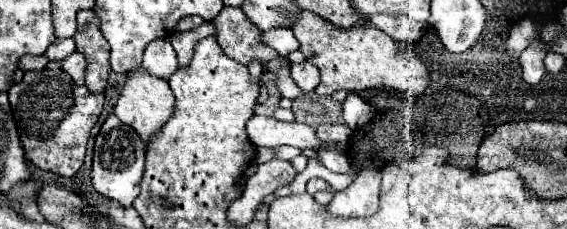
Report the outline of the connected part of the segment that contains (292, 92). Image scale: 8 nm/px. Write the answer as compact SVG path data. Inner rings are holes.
M284 59L282 65L280 65L280 69L278 69L276 87L278 87L278 91L282 93L282 97L288 97L288 99L296 99L296 97L302 95L300 87L298 87L298 85L292 81L292 77L290 77L290 61L288 61L288 59Z

